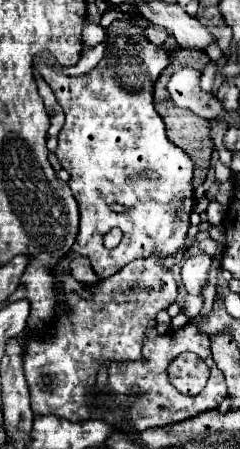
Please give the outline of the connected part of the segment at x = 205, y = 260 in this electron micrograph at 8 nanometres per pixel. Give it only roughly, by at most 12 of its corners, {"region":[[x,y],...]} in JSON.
{"region":[[190,256],[182,264],[188,294],[200,294],[212,258]]}

